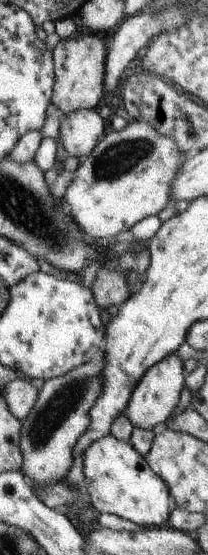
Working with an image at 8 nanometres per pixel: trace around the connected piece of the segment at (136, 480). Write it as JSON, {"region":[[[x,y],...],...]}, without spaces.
{"region":[[[111,433],[94,440],[84,450],[83,463],[87,496],[101,514],[117,514],[145,528],[167,526],[171,514],[168,485],[130,441],[119,440]]]}

